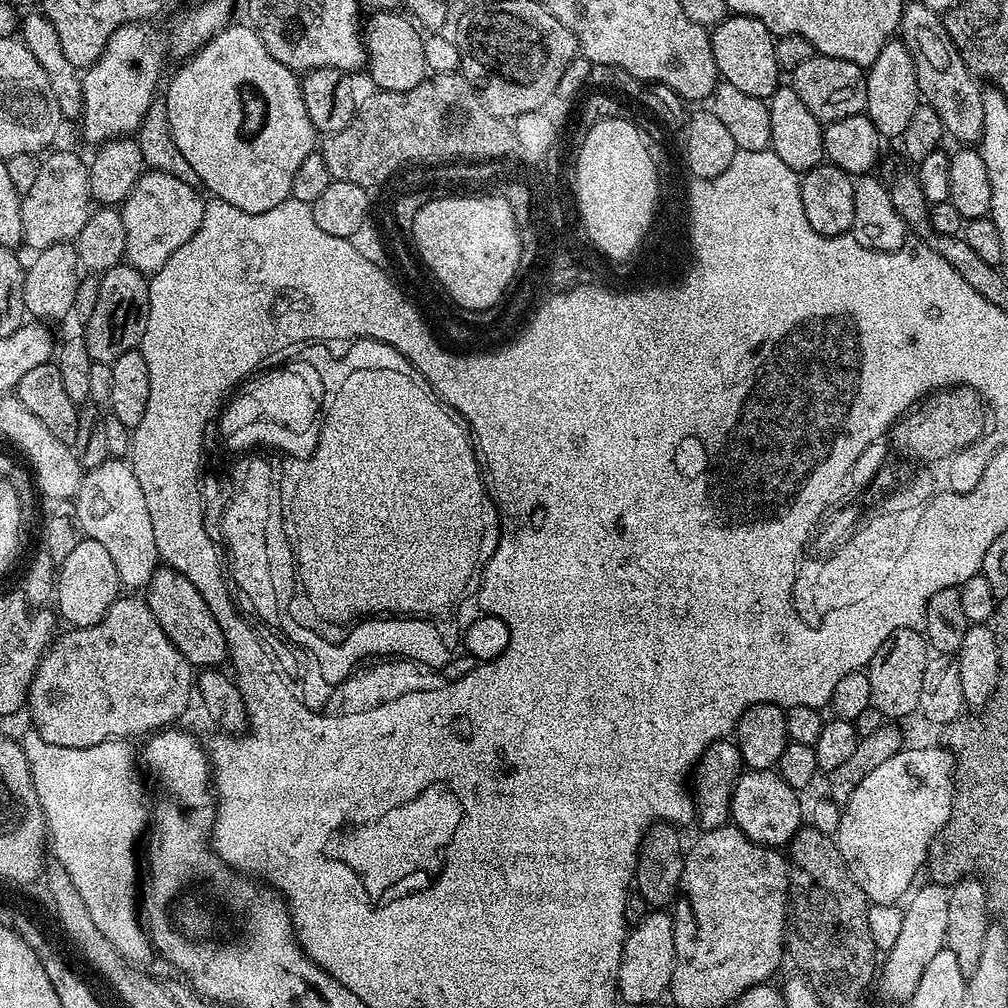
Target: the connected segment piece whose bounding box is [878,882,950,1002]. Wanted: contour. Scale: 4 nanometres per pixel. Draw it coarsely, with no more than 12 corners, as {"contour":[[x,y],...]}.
{"contour":[[931,882],[903,905],[878,988],[906,1002],[946,946],[948,888]]}

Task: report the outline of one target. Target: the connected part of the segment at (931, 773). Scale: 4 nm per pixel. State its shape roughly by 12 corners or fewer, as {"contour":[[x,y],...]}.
{"contour":[[904,746],[834,835],[871,903],[903,901],[952,813],[953,753]]}

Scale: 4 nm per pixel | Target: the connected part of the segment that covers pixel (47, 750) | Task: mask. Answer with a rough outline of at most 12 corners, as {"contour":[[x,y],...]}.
{"contour":[[22,736],[55,861],[129,961],[154,956],[127,739]]}

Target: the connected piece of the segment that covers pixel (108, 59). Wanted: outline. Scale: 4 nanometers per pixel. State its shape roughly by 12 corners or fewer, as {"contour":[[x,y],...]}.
{"contour":[[123,24],[82,76],[80,132],[131,137],[157,95],[166,36]]}

